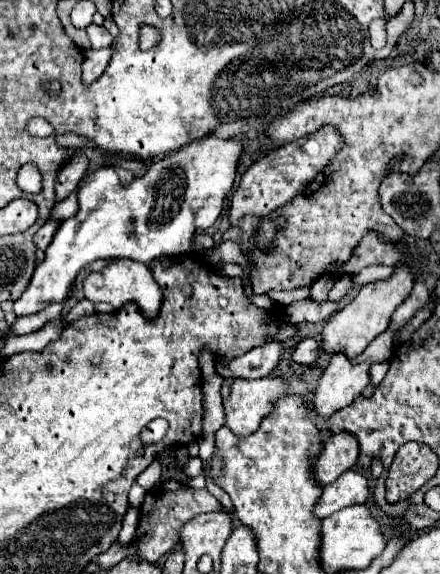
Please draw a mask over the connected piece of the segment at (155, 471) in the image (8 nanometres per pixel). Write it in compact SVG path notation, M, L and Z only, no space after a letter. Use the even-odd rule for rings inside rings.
M154 460L150 464L150 467L146 467L146 469L138 475L136 483L138 483L138 485L142 485L146 491L150 491L159 484L161 474L162 466L157 460Z

